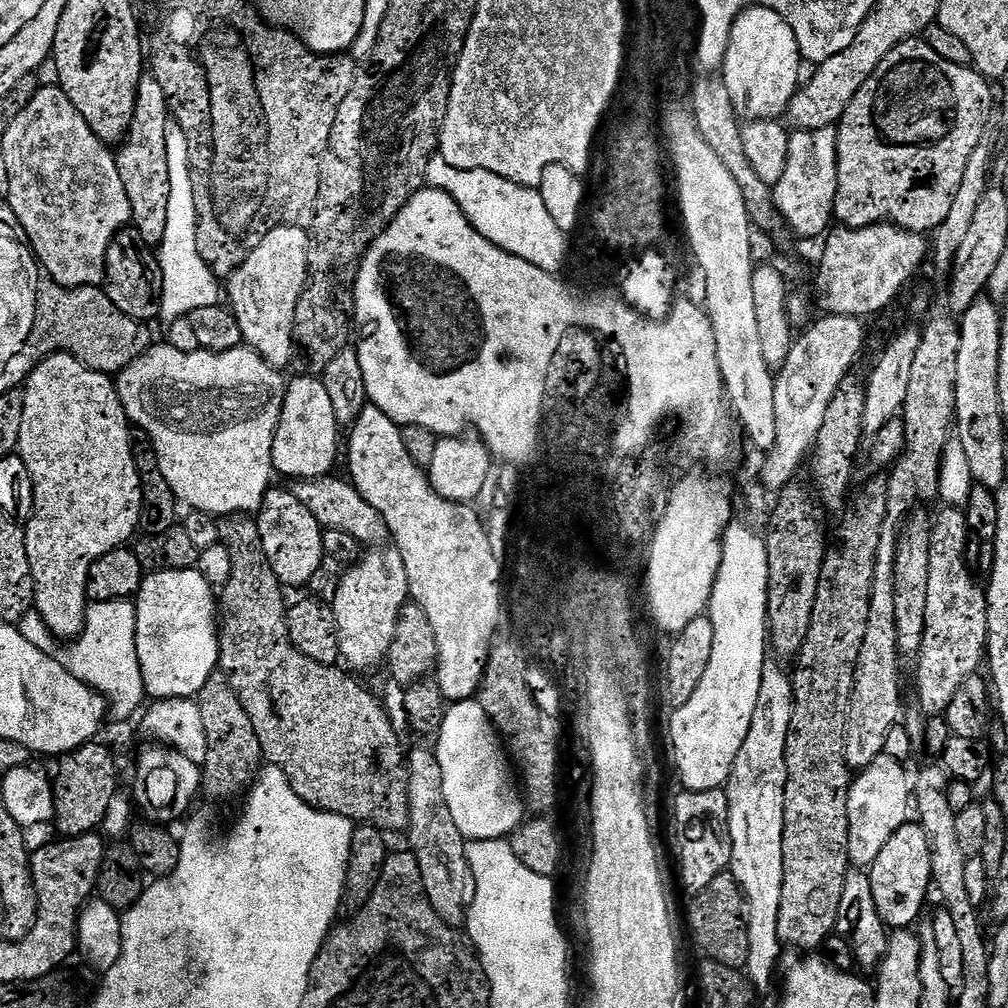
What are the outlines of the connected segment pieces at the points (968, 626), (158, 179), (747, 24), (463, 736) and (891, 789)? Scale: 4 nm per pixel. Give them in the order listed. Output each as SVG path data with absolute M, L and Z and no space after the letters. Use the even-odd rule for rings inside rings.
M941 507L941 512L934 516L931 521L932 533L930 534L930 582L926 586L926 630L922 634L922 646L920 647L920 655L915 661L916 667L916 696L920 713L924 717L931 717L931 712L936 715L936 718L943 717L944 712L950 706L950 698L954 698L954 694L958 694L958 686L962 686L962 682L966 682L966 678L977 675L976 668L985 663L986 649L988 646L988 598L983 587L976 585L977 577L974 575L966 557L968 555L968 523L964 517L964 512L958 508Z
M151 74L141 76L132 121L128 127L128 133L115 153L115 158L118 174L122 178L122 186L126 186L126 198L130 198L131 227L136 228L142 242L150 246L161 244L166 234L166 213L170 202L170 162L166 158L166 126L169 123L168 99L166 94L162 94L162 86L158 86L156 77Z
M755 6L744 9L732 24L722 65L722 79L726 90L730 90L730 102L736 107L737 116L748 122L783 117L792 95L802 84L800 64L802 57L798 50L798 38L794 38L794 30L790 30L788 23L777 12Z
M479 699L447 705L434 751L438 766L442 766L446 806L450 806L450 814L464 837L469 841L511 837L526 819L526 805L502 737Z
M882 755L874 758L870 766L859 773L860 776L851 781L848 790L848 859L857 869L867 869L882 854L882 846L890 842L890 834L901 828L910 820L910 776L904 773L905 765L894 758Z

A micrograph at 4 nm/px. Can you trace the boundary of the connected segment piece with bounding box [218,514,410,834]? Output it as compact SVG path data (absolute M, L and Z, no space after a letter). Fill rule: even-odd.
M248 514L221 519L220 543L230 550L234 570L218 596L219 671L238 694L246 714L250 714L265 761L284 771L292 789L310 807L372 824L385 834L407 833L410 798L406 748L400 745L400 736L387 710L376 701L374 693L367 692L355 680L355 675L336 664L314 662L314 658L306 658L294 646L288 633L285 589L274 574L274 566L270 566L270 558L266 558L266 550L262 550L262 534L258 534L255 519Z

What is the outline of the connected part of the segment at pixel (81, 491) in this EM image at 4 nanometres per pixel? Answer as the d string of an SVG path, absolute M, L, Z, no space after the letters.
M64 352L45 357L29 374L28 385L23 385L22 388L24 409L18 452L25 458L76 456L76 476L55 476L48 468L35 469L32 482L34 506L31 518L26 521L24 537L36 591L35 611L40 613L53 637L68 642L79 636L84 629L84 619L90 607L90 566L94 566L94 562L102 558L102 554L125 547L137 535L140 528L142 490L140 471L136 468L132 453L132 428L116 393L113 377L106 372L95 372L93 368L88 368L82 361L75 360Z

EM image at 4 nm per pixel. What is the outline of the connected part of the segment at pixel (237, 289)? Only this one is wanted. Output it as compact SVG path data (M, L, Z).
M272 228L270 234L266 234L266 238L258 242L254 251L226 280L226 300L232 313L238 318L244 344L254 349L262 358L266 358L266 362L281 370L287 369L287 364L294 360L292 331L298 310L298 298L308 277L308 237L309 233L302 228Z

